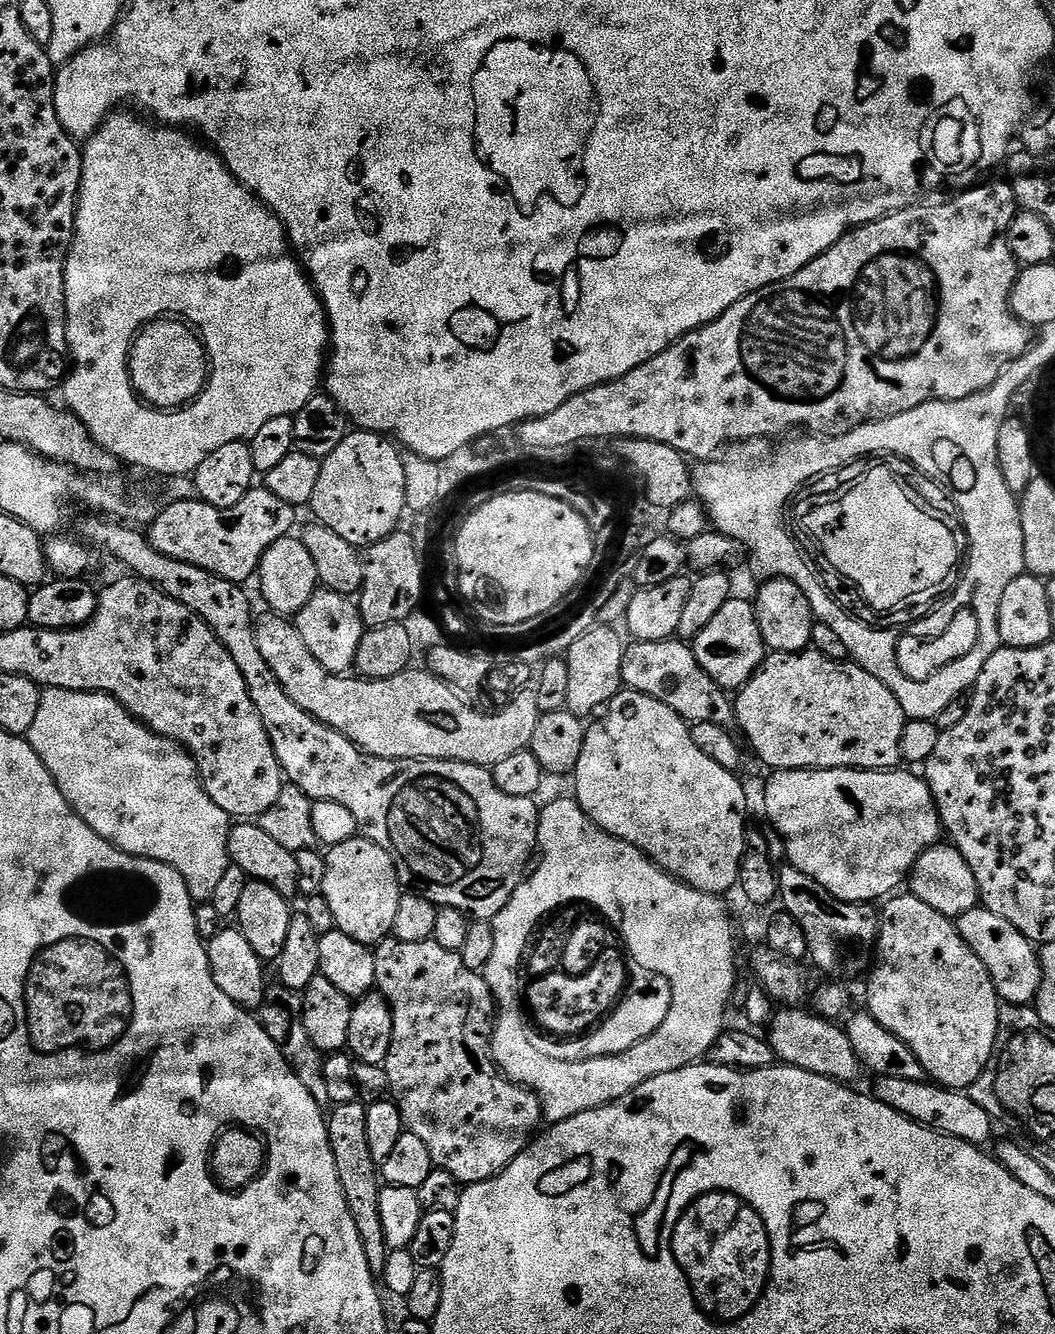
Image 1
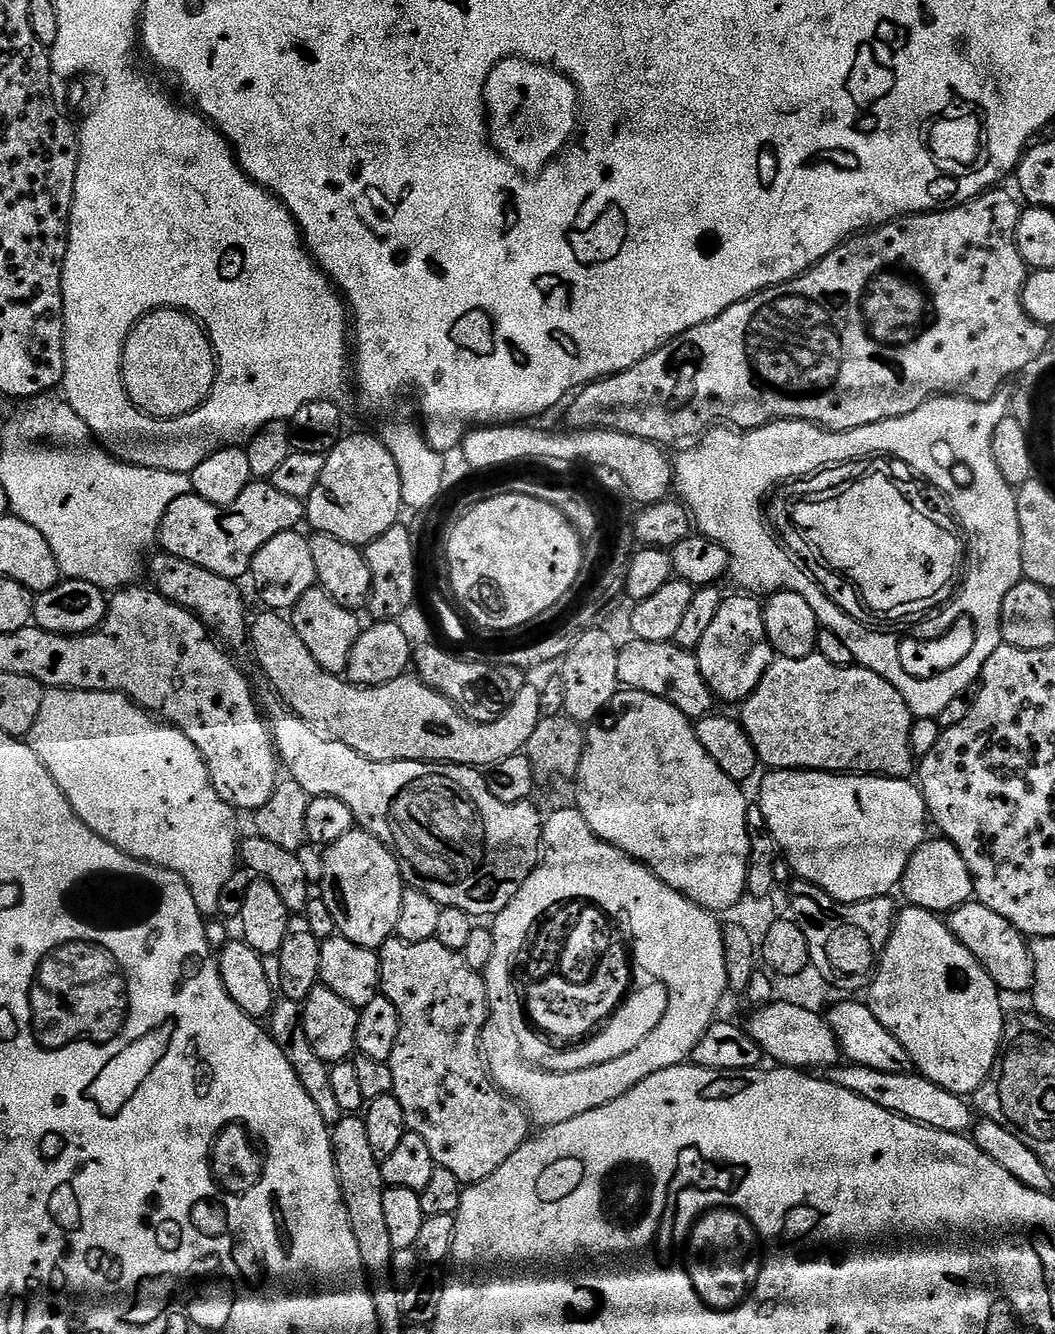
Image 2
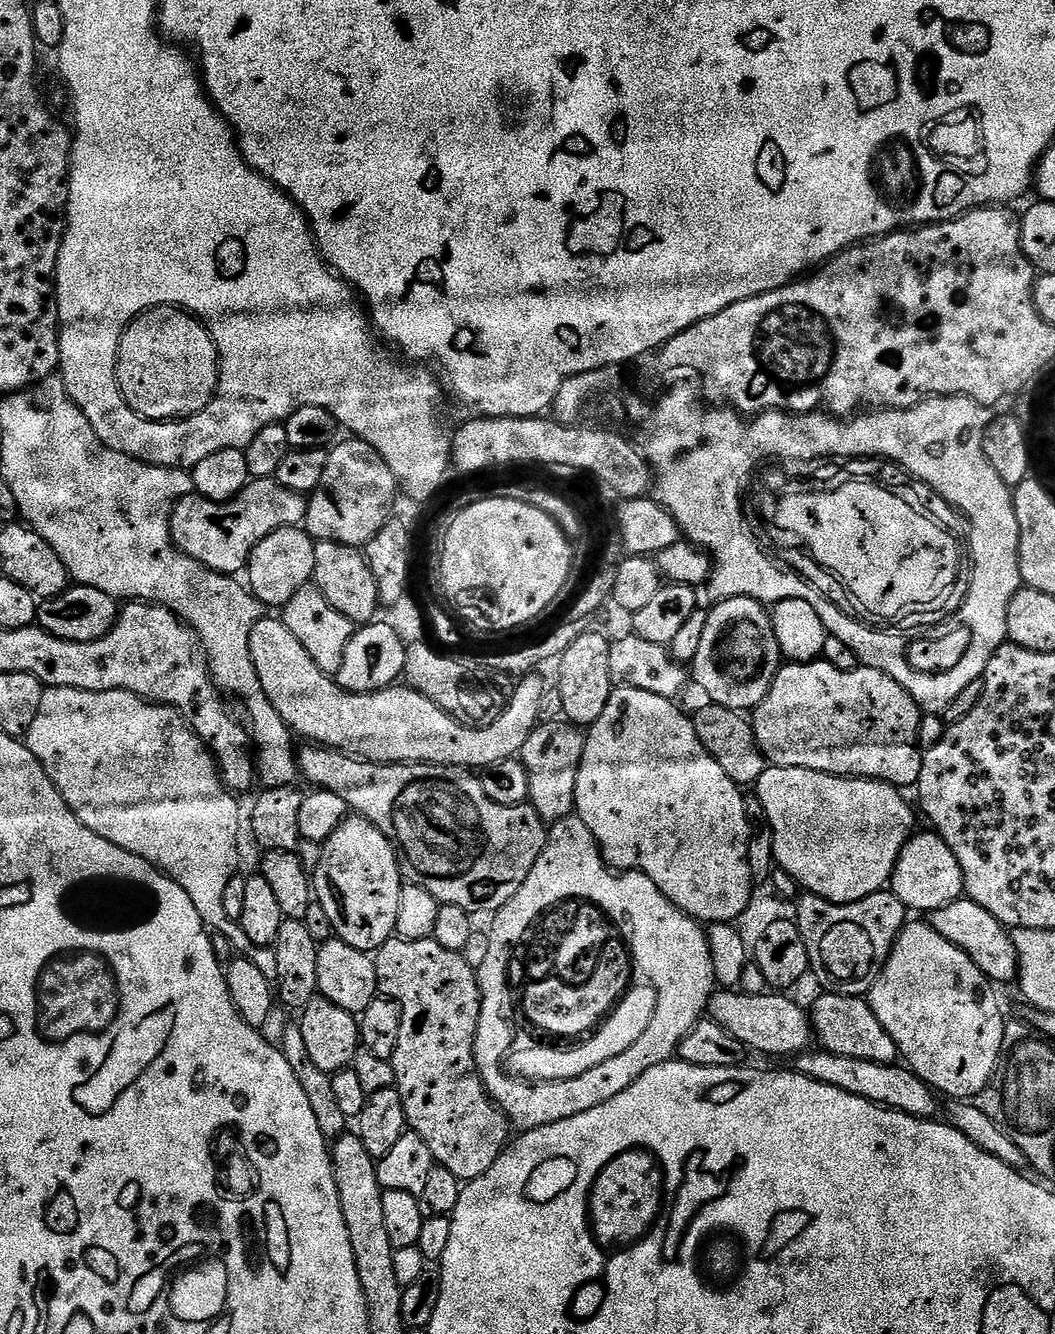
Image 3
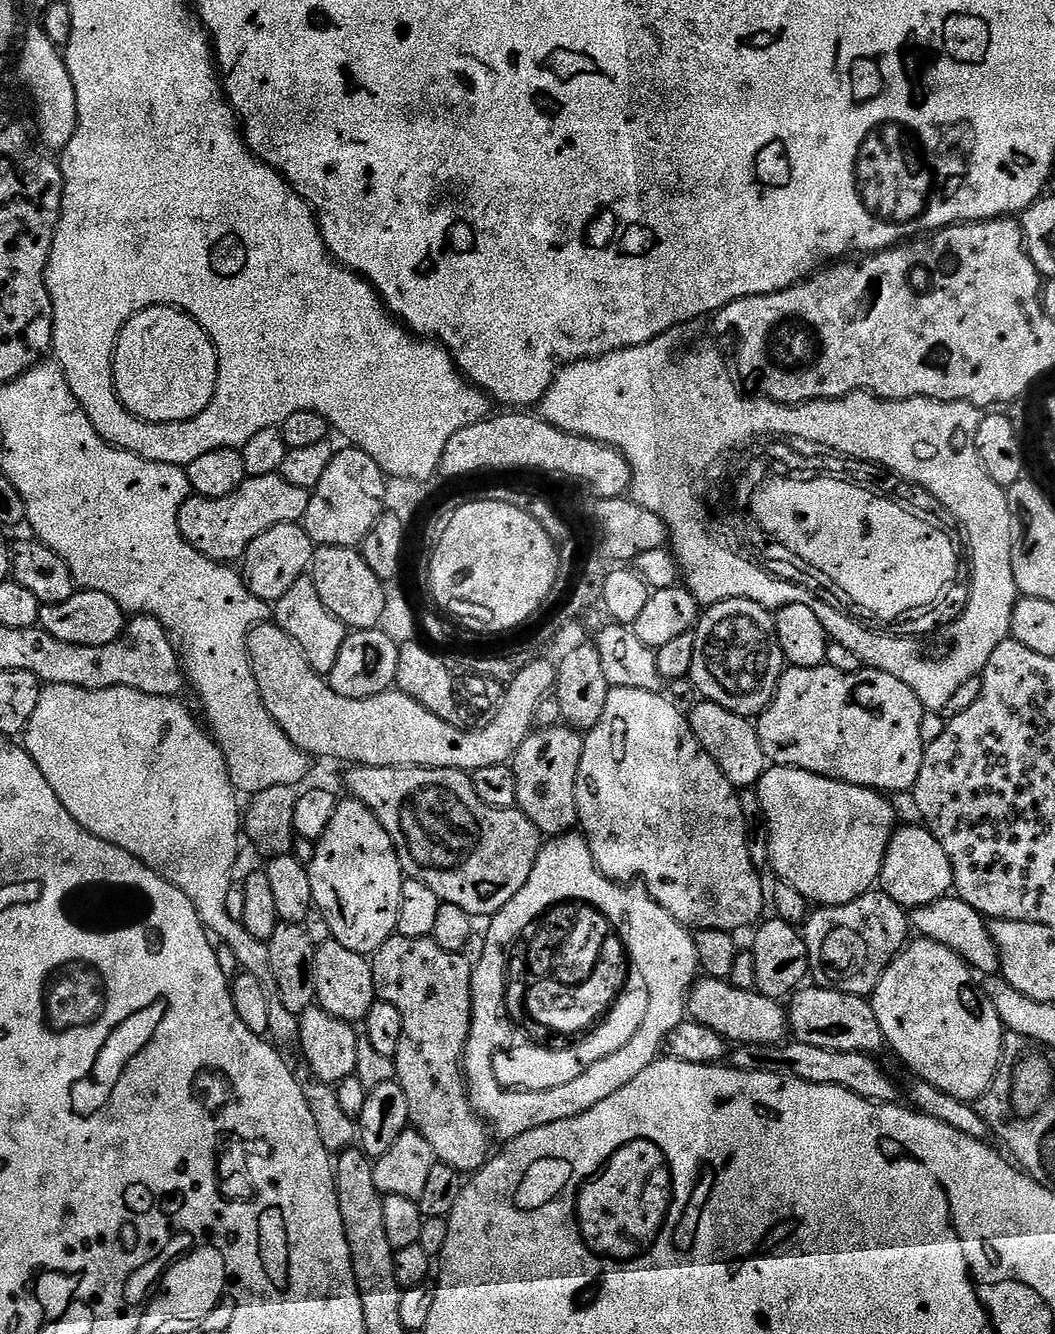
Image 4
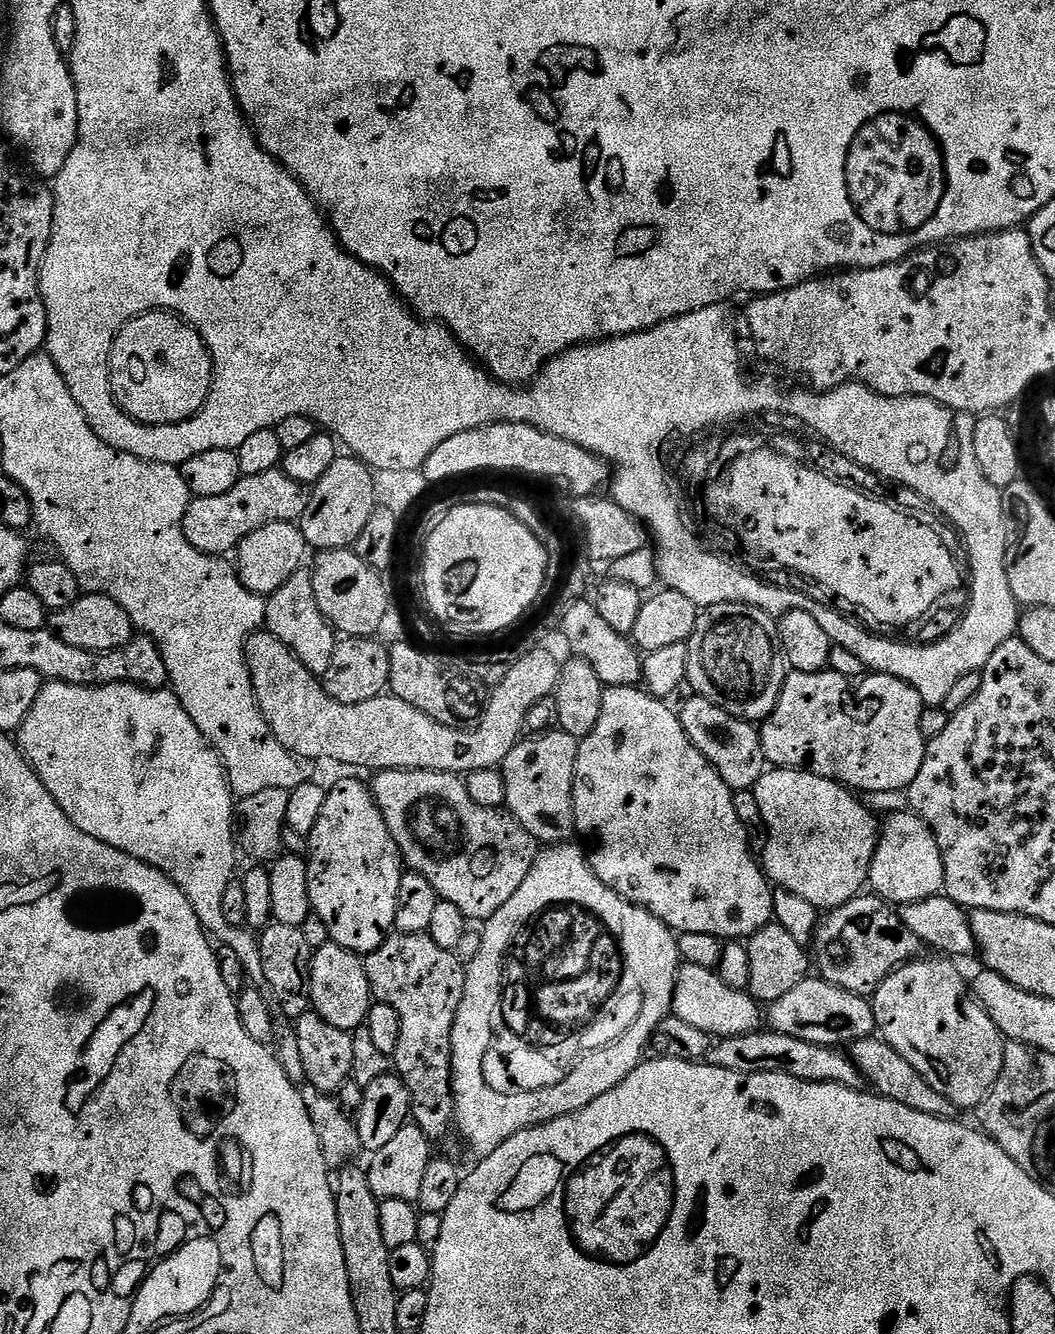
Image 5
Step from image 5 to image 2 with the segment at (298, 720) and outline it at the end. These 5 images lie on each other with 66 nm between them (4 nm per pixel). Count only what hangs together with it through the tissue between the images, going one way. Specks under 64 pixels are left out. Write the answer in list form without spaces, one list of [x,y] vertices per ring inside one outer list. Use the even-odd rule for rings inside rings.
[[[264,610],[261,613],[261,616],[257,620],[255,617],[250,624],[250,648],[251,651],[256,651],[256,660],[260,663],[260,668],[264,671],[265,678],[272,683],[273,690],[277,692],[273,693],[279,697],[287,711],[301,716],[306,723],[323,730],[329,737],[342,741],[346,746],[353,748],[359,756],[365,756],[367,760],[423,760],[425,762],[443,762],[446,764],[490,766],[490,746],[488,744],[494,742],[494,726],[492,723],[477,724],[475,722],[463,722],[464,724],[460,724],[462,713],[452,701],[447,700],[442,694],[438,694],[432,688],[428,688],[419,678],[413,678],[408,674],[401,676],[400,679],[389,684],[379,684],[376,688],[357,686],[340,676],[332,676],[326,670],[322,670],[322,666],[318,666],[318,662],[314,662],[314,654],[310,654],[310,650],[306,650],[306,642],[302,642],[302,638],[298,638],[291,619],[287,615],[281,614],[276,610]]]

